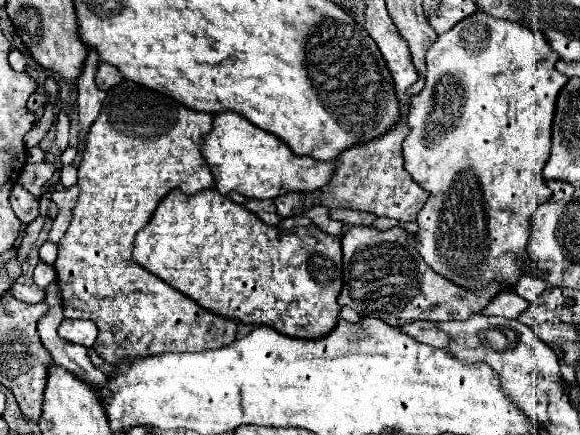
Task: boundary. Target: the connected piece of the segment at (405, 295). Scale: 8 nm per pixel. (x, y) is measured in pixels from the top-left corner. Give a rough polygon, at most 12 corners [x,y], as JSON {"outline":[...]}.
{"outline":[[352,226],[340,306],[392,326],[466,320],[502,284],[438,276],[414,234]]}

